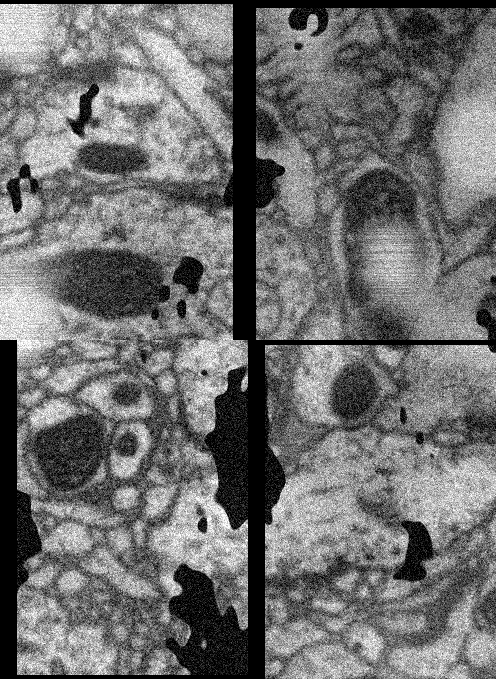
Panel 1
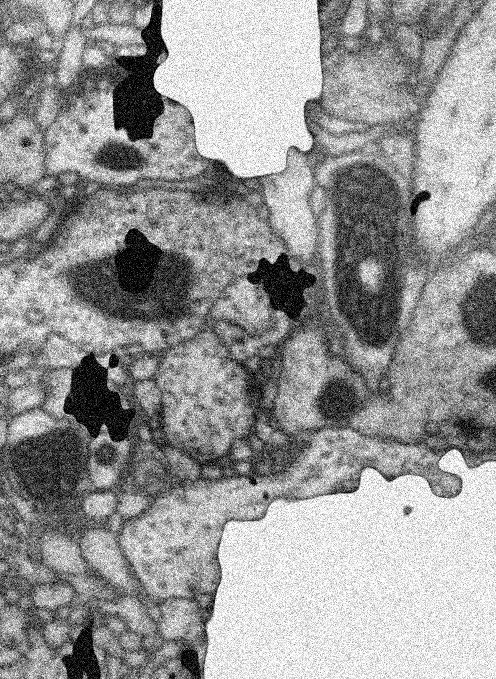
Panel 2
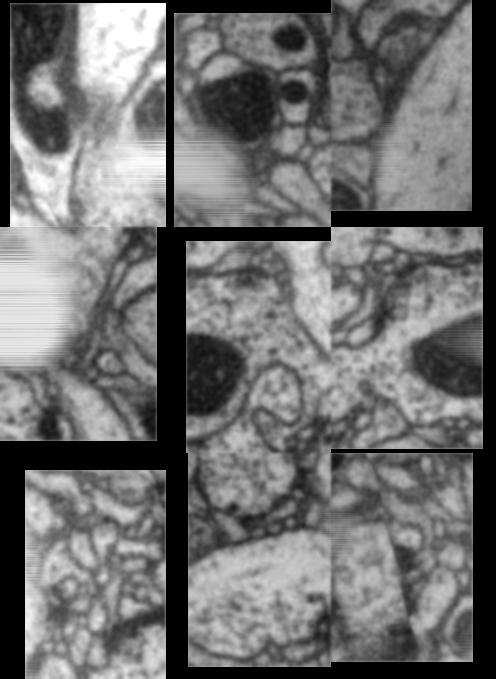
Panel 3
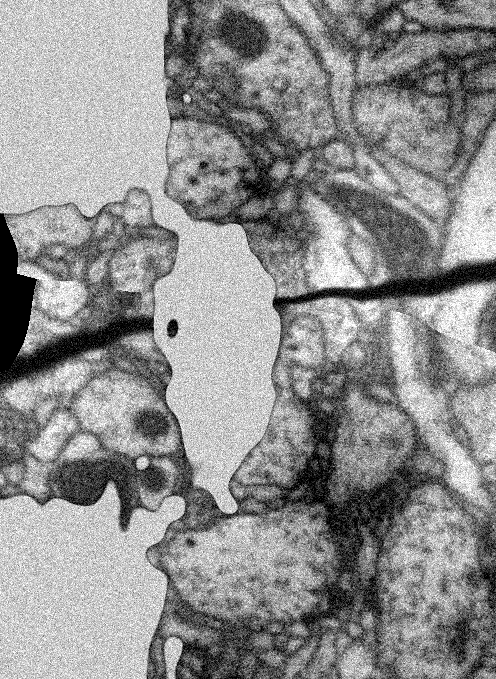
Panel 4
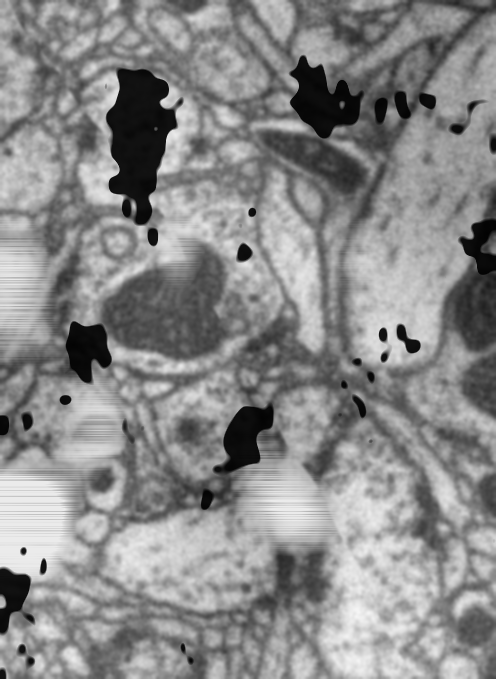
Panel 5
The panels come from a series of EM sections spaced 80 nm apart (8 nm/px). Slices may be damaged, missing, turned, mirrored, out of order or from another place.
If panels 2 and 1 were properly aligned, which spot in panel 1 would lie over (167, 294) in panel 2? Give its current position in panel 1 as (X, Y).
(151, 298)

